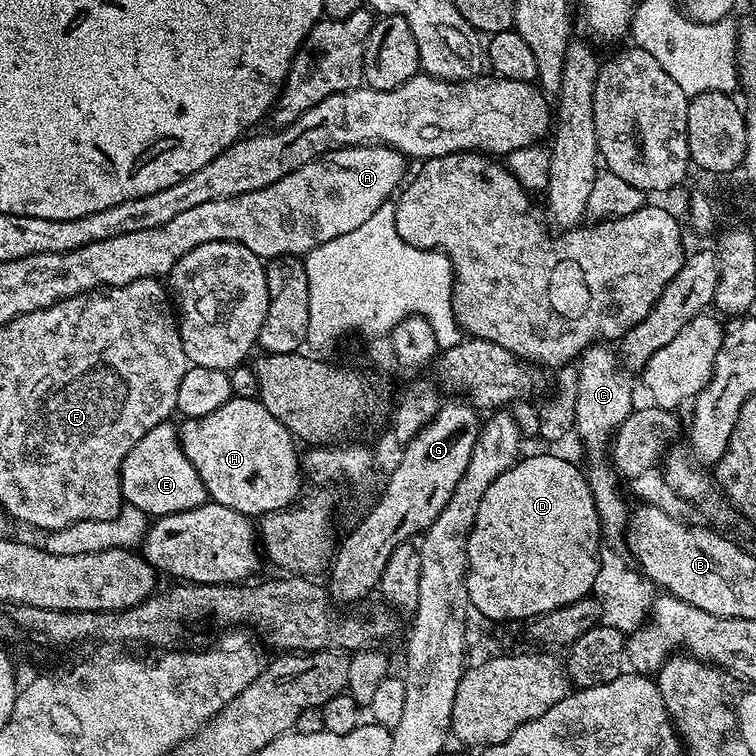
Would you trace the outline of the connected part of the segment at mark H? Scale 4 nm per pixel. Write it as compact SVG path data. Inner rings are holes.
M233 396L227 400L214 414L206 414L203 418L187 418L179 425L180 445L190 458L194 470L198 470L198 478L206 486L209 497L222 506L230 506L230 510L238 510L243 516L259 518L267 512L277 512L287 508L301 495L300 476L302 480L302 456L296 447L297 441L291 432L262 406L259 399Z

